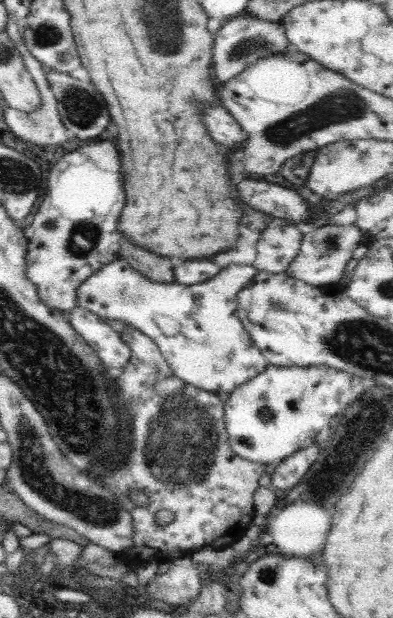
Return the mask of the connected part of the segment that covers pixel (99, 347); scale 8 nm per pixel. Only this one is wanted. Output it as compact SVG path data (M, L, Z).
M76 306L70 310L69 321L106 367L125 367L132 358L130 347L122 340L120 333L97 314Z

